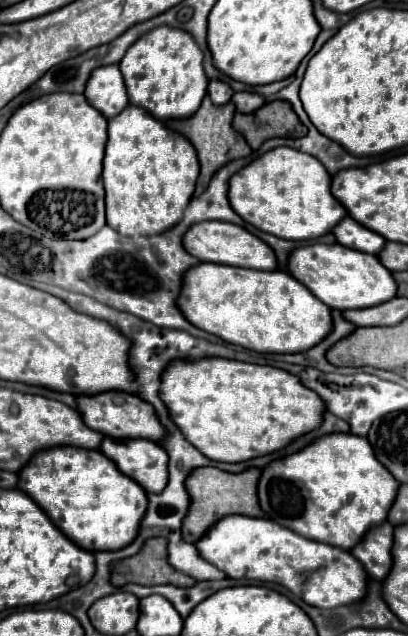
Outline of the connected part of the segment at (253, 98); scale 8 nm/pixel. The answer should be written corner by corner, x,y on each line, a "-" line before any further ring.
238,92
238,94
234,94
232,102
236,104
236,110
238,110
238,112
242,112
242,114
252,114
252,112
256,112
258,108
262,108
264,98
258,96
258,94
250,94
250,92

